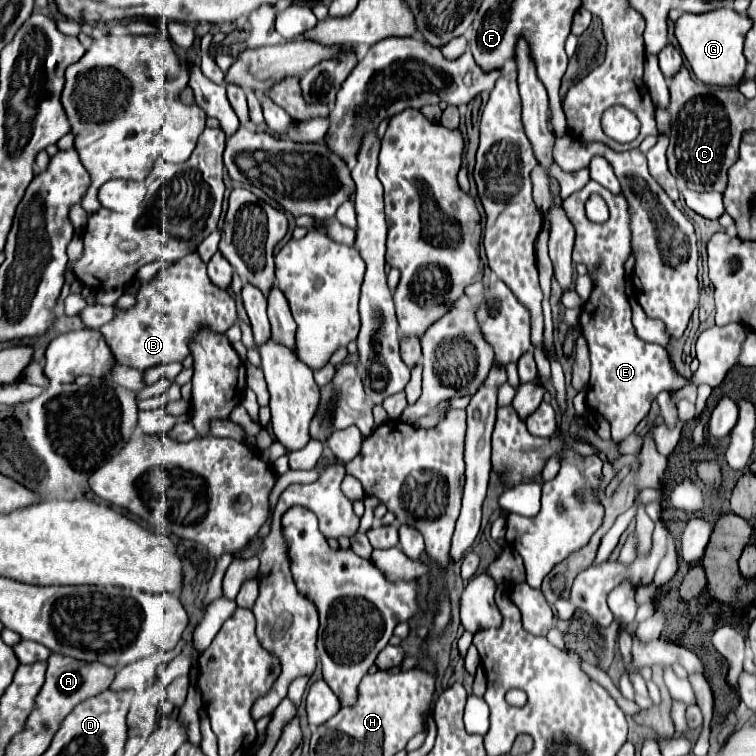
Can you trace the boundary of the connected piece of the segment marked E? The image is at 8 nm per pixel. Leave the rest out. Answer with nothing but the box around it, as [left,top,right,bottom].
[563,180,687,442]

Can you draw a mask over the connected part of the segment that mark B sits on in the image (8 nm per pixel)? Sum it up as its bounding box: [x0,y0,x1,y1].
[101,252,237,370]

